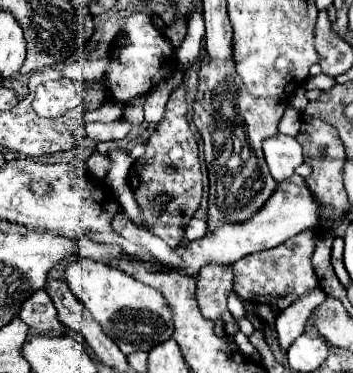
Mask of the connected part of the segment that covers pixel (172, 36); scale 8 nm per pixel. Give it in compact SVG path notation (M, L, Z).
M179 19L179 21L171 23L171 27L165 31L165 35L169 37L169 41L171 41L175 47L179 47L179 43L181 43L183 37L185 37L185 29L187 29L187 19Z

